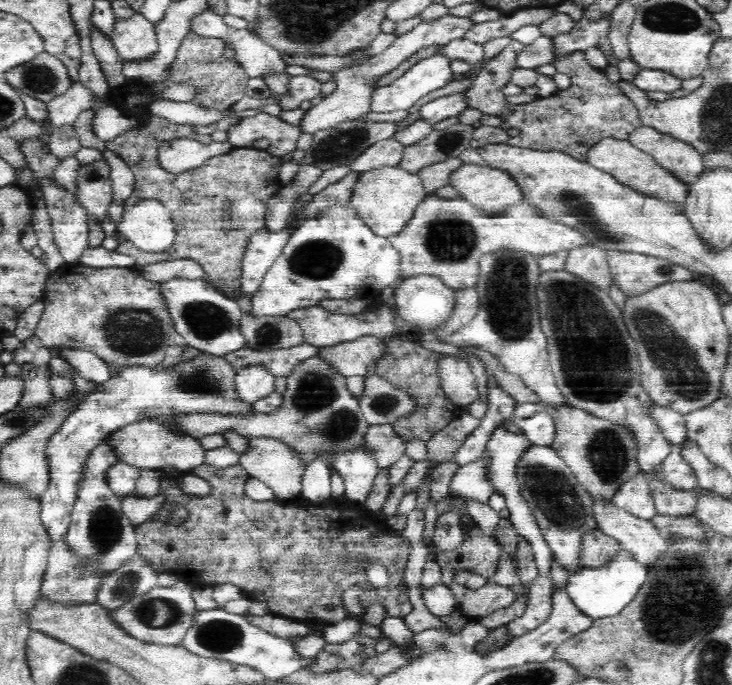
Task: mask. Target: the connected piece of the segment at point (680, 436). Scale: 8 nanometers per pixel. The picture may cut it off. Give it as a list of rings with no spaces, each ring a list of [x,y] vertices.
[[[652,402],[648,406],[648,415],[654,425],[660,429],[660,434],[668,441],[668,445],[680,447],[688,437],[688,427],[683,414]]]

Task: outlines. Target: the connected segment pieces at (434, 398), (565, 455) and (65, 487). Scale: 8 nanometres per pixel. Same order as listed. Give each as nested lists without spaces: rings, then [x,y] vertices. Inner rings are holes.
[[[388,337],[386,341],[390,356],[384,356],[378,362],[375,374],[382,376],[382,378],[388,378],[396,386],[409,392],[420,401],[420,408],[411,417],[403,418],[402,421],[393,424],[395,431],[404,440],[410,440],[410,438],[417,436],[428,441],[439,430],[442,430],[461,415],[461,409],[458,408],[455,402],[452,402],[451,398],[448,398],[446,391],[440,384],[440,377],[436,368],[439,354],[422,347],[418,341],[394,339],[394,337]]]
[[[567,401],[562,404],[546,403],[546,408],[554,421],[554,438],[550,446],[591,495],[611,500],[619,486],[641,472],[637,458],[640,438],[636,438],[631,426],[600,418]]]
[[[201,351],[198,357],[191,360],[181,360],[176,365],[164,369],[152,369],[148,366],[126,366],[118,370],[112,370],[110,378],[99,387],[99,390],[86,397],[83,405],[79,406],[71,417],[60,428],[59,433],[51,438],[47,453],[51,466],[51,481],[49,487],[41,495],[43,502],[41,519],[44,523],[45,531],[52,544],[65,542],[70,525],[72,524],[73,504],[76,502],[78,480],[80,478],[80,468],[87,460],[88,455],[98,445],[102,445],[104,434],[114,432],[124,426],[136,424],[140,421],[151,421],[156,419],[169,419],[184,415],[197,414],[224,414],[224,416],[252,416],[256,412],[274,412],[283,403],[283,395],[274,391],[268,396],[259,398],[256,402],[242,400],[237,391],[236,375],[238,370],[232,367],[232,363],[226,356],[215,356]]]

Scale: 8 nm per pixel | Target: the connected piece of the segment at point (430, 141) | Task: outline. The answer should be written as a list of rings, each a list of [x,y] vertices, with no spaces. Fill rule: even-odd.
[[[460,122],[444,130],[432,130],[426,137],[405,146],[399,166],[408,172],[416,173],[428,164],[460,157],[464,150],[471,148],[475,130],[473,124]]]

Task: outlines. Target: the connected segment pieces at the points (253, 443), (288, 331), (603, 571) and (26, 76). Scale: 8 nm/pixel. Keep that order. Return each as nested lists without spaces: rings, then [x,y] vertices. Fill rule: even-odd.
[[[249,437],[246,450],[238,453],[239,465],[243,466],[252,477],[265,482],[276,491],[278,500],[289,501],[300,498],[301,484],[305,470],[310,468],[300,453],[287,442],[279,438]]]
[[[251,311],[242,312],[239,329],[246,339],[244,347],[260,352],[272,352],[284,349],[290,350],[290,348],[305,342],[302,327],[287,315],[260,314],[260,316],[256,316]]]
[[[618,544],[618,550],[607,564],[600,567],[584,567],[572,573],[566,589],[572,596],[578,609],[598,619],[618,614],[636,598],[647,577],[647,566],[636,559],[636,555],[624,545]]]
[[[44,51],[39,57],[2,75],[18,92],[48,104],[66,94],[75,84],[68,67]]]

